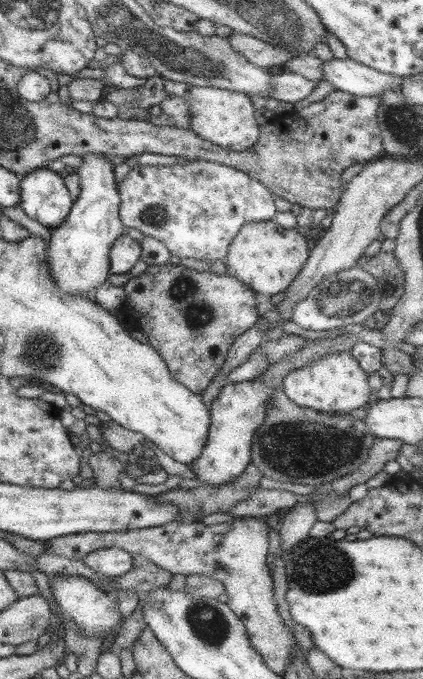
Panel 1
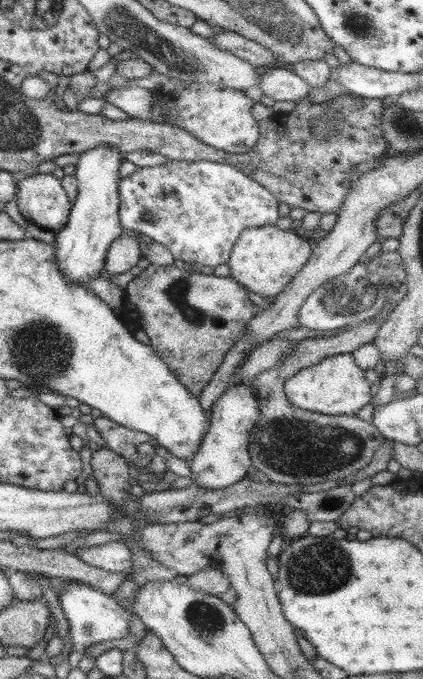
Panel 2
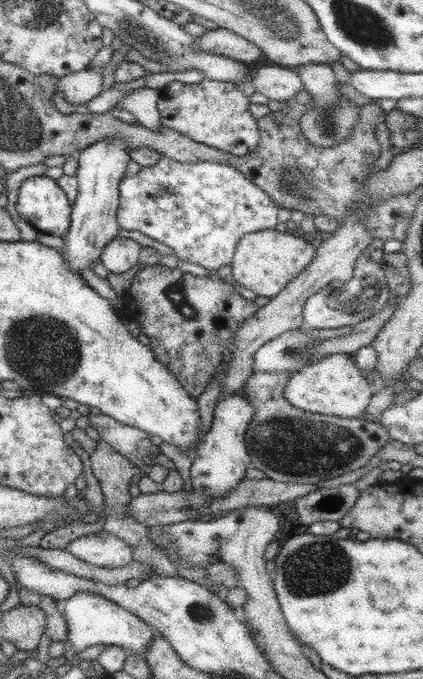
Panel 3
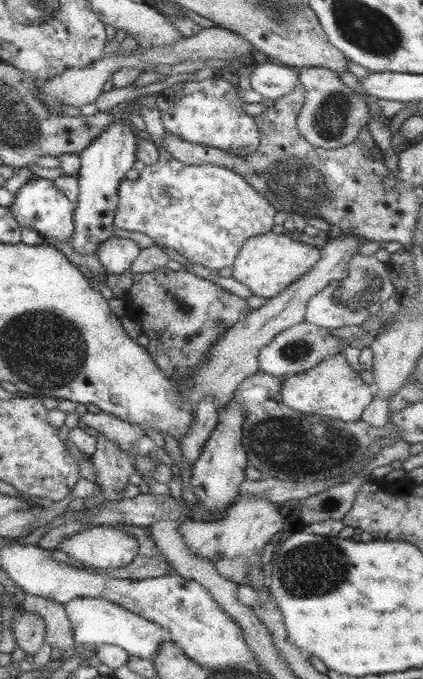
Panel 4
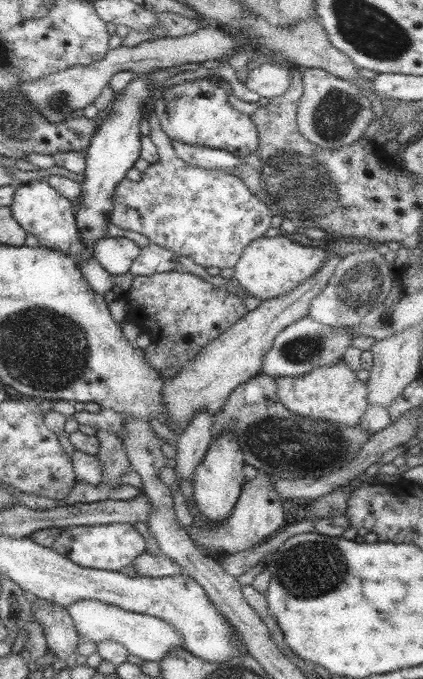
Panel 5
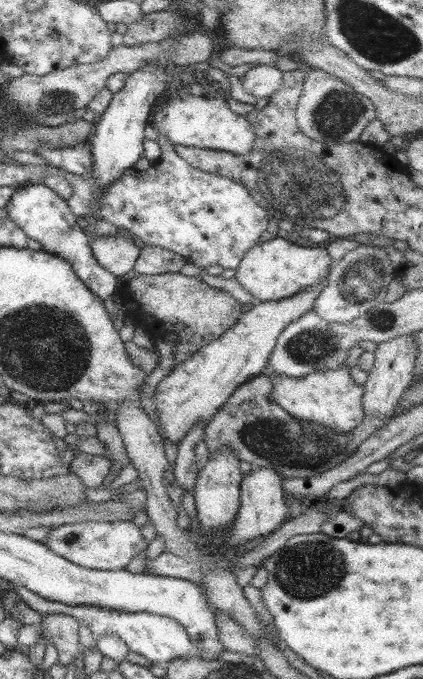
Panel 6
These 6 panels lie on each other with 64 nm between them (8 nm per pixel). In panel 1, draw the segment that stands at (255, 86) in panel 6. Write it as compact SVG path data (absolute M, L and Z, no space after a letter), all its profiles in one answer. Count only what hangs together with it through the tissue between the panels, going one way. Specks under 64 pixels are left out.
M283 70L271 79L270 97L276 100L295 103L304 100L317 83L307 80L294 72Z

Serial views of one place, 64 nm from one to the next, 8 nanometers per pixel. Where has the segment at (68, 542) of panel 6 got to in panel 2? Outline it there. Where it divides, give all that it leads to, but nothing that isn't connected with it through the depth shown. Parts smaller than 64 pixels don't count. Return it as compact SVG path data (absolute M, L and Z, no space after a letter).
M110 541L91 548L78 548L75 556L80 560L110 572L122 572L133 567L132 554L127 543Z

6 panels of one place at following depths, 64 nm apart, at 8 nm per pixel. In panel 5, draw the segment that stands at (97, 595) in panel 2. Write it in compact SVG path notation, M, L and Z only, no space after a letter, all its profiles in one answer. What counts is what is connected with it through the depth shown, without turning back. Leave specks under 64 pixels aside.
M80 600L67 606L67 611L76 625L78 634L89 638L96 644L107 640L116 641L126 649L129 654L138 656L142 660L159 662L174 648L184 648L182 635L170 623L156 616L130 612L100 600Z

